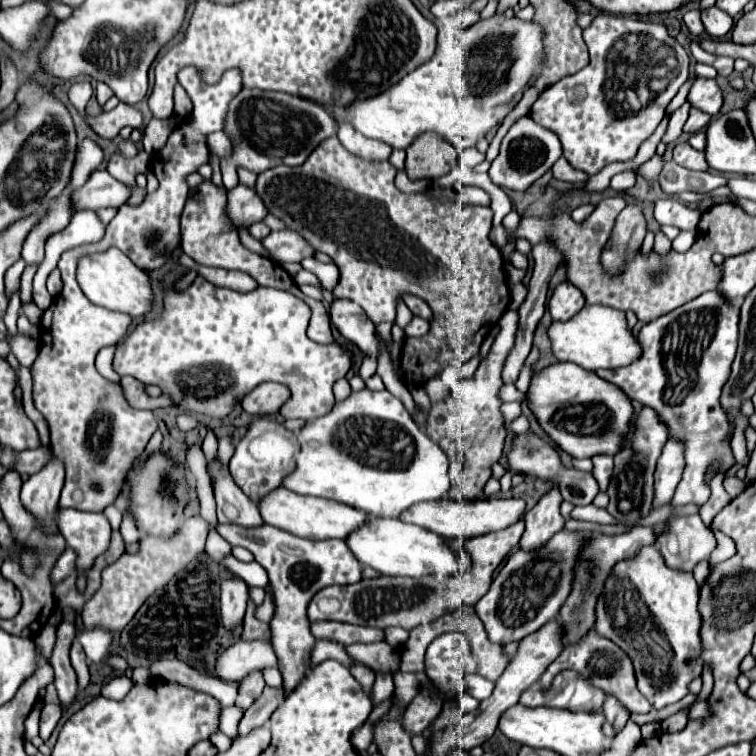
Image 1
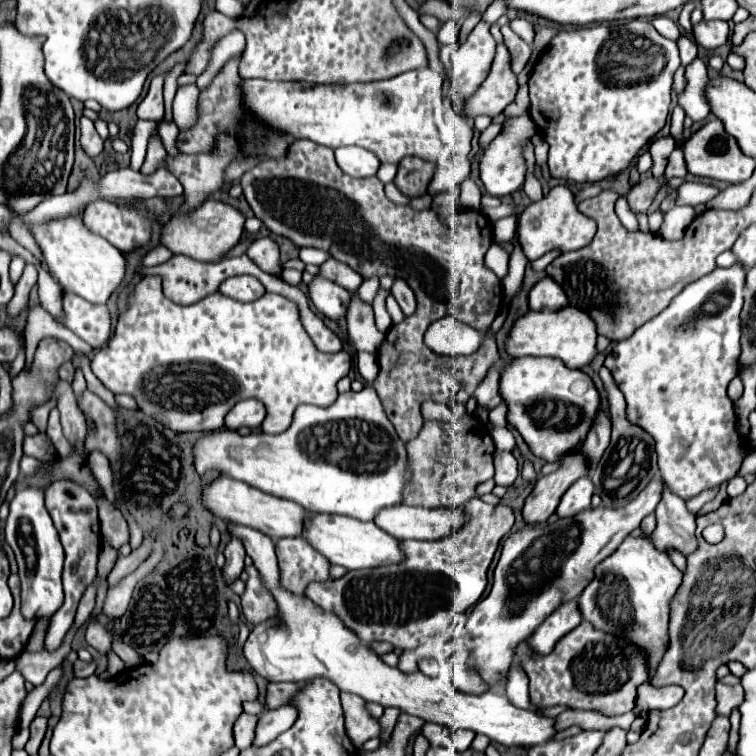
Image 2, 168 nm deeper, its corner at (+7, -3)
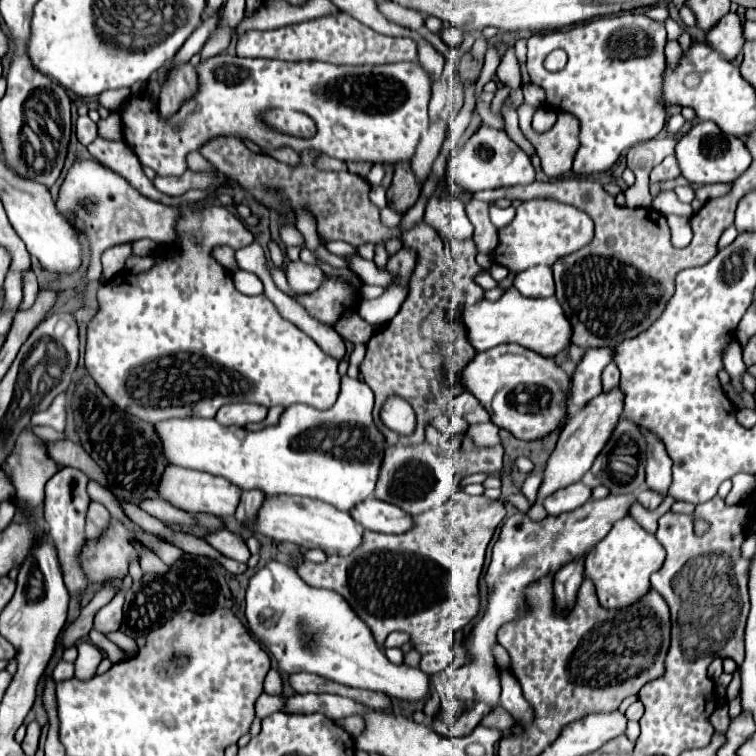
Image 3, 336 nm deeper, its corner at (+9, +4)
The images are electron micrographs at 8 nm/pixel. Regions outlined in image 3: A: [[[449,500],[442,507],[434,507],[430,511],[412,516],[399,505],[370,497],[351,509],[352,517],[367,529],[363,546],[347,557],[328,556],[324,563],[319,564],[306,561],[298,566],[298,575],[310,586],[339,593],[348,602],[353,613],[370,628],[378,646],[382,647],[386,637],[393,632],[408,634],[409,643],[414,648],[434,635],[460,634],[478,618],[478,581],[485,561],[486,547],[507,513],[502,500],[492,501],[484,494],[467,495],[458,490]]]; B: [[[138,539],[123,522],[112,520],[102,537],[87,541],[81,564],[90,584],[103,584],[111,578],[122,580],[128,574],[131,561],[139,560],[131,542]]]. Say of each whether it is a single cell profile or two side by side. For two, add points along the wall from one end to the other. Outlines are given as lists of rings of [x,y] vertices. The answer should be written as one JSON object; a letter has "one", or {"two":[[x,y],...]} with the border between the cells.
{"A":{"two":[[414,516],[413,525],[403,533],[367,531]]},"B":"one"}

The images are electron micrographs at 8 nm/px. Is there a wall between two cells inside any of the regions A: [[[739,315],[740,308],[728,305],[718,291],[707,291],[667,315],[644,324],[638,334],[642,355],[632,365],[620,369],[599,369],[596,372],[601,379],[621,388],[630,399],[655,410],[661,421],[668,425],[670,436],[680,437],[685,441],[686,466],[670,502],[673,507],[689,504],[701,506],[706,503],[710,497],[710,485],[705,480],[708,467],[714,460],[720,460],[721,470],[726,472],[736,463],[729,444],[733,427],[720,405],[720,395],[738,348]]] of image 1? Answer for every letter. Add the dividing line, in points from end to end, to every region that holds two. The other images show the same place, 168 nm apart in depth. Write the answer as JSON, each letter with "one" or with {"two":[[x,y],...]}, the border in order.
{"A":"one"}

